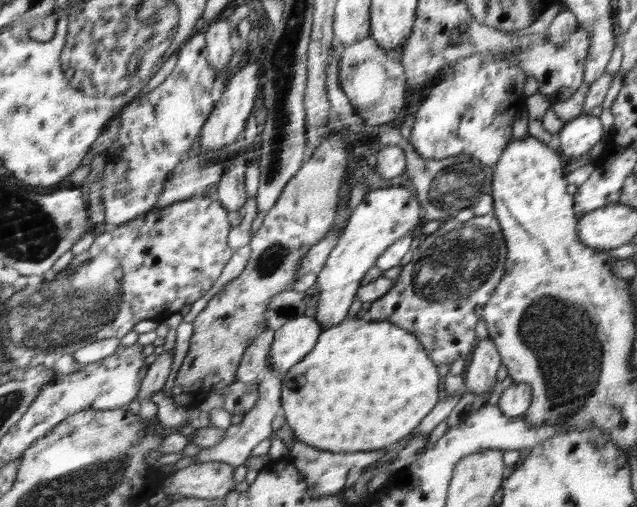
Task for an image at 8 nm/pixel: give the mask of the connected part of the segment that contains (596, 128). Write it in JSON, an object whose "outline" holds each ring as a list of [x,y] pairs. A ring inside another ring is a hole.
{"outline":[[[583,114],[564,122],[557,135],[561,139],[559,149],[568,159],[569,156],[582,156],[605,135],[598,117]]]}

